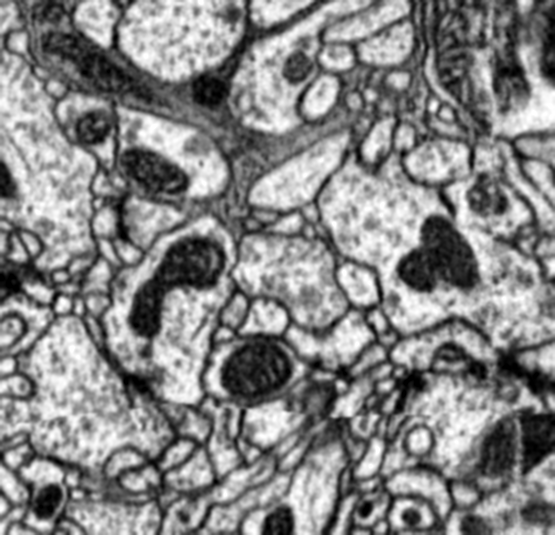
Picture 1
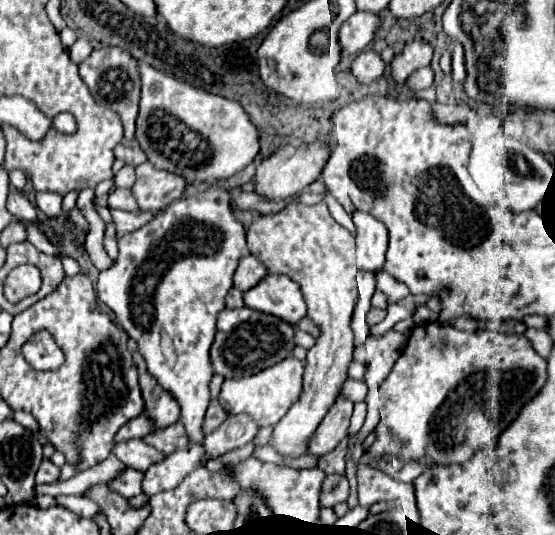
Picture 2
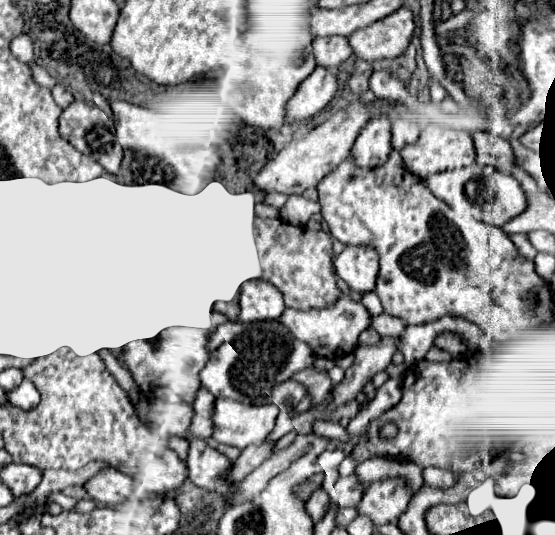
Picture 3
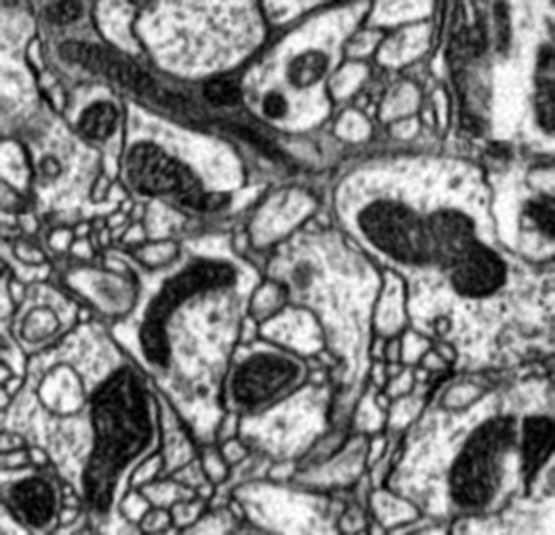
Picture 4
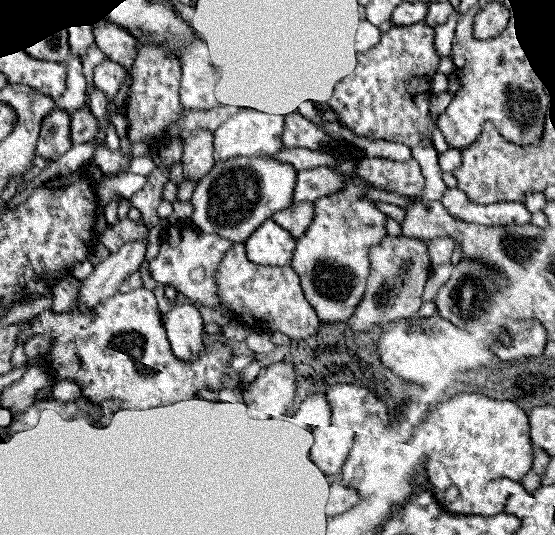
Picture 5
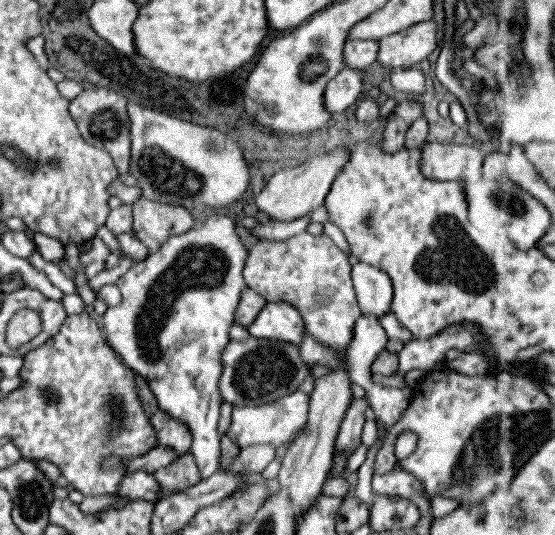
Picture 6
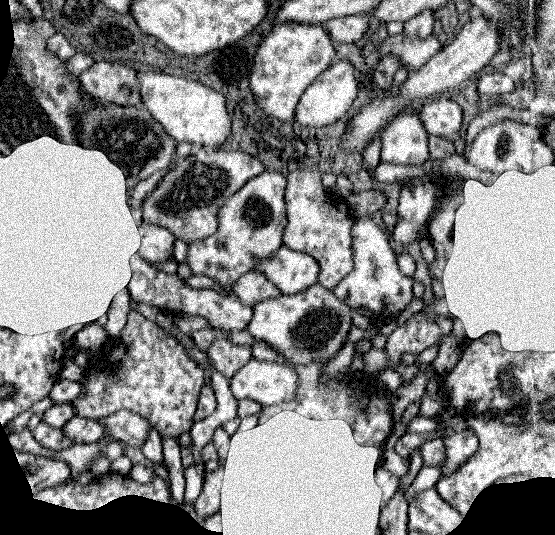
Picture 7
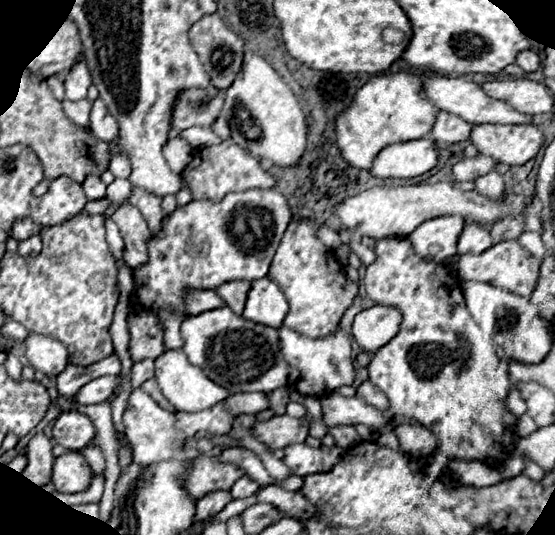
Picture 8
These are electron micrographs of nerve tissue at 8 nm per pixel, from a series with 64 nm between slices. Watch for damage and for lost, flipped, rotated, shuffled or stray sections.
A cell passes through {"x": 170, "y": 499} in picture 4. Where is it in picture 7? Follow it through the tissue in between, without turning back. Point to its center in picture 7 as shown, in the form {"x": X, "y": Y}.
{"x": 132, "y": 430}

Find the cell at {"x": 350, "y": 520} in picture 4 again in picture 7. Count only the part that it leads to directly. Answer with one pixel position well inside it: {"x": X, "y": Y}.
{"x": 433, "y": 452}

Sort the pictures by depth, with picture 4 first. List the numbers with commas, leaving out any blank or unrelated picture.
4, 2, 6, 1, 3, 8, 5, 7

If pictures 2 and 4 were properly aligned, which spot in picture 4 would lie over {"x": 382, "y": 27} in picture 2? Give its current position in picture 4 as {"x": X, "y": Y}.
{"x": 364, "y": 79}

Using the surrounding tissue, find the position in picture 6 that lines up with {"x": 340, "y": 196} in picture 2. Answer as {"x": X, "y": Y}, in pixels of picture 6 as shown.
{"x": 338, "y": 223}

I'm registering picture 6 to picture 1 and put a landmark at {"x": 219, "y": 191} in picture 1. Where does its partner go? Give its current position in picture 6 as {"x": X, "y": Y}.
{"x": 232, "y": 191}

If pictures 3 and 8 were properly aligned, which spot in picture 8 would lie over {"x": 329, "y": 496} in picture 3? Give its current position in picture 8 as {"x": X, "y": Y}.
{"x": 227, "y": 495}

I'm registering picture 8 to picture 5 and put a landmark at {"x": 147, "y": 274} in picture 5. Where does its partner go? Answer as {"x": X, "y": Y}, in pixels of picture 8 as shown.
{"x": 358, "y": 383}

